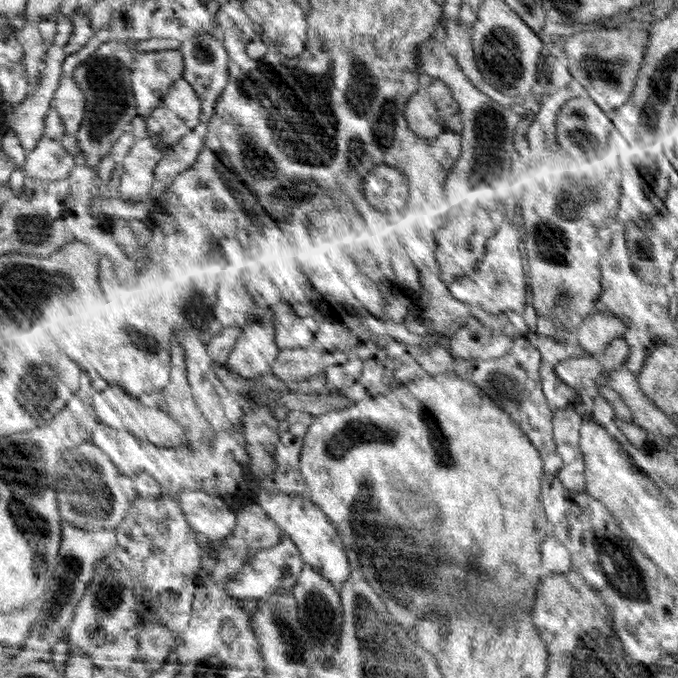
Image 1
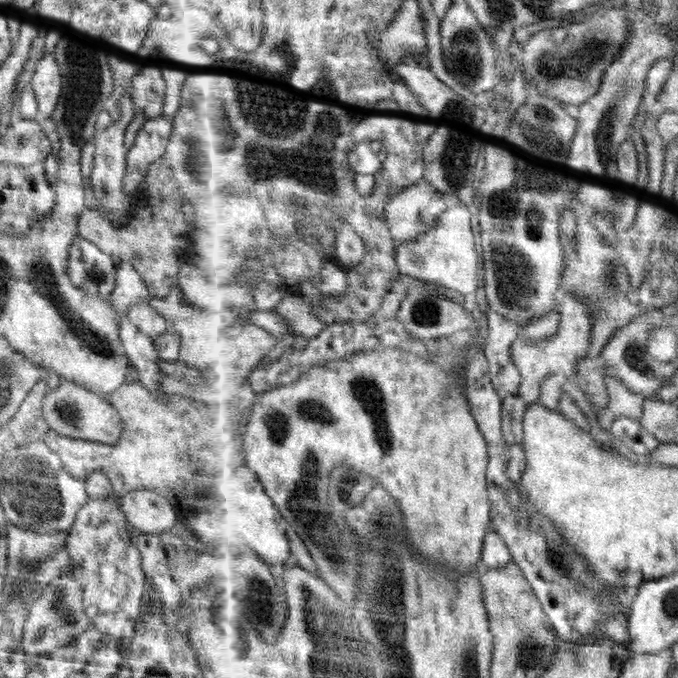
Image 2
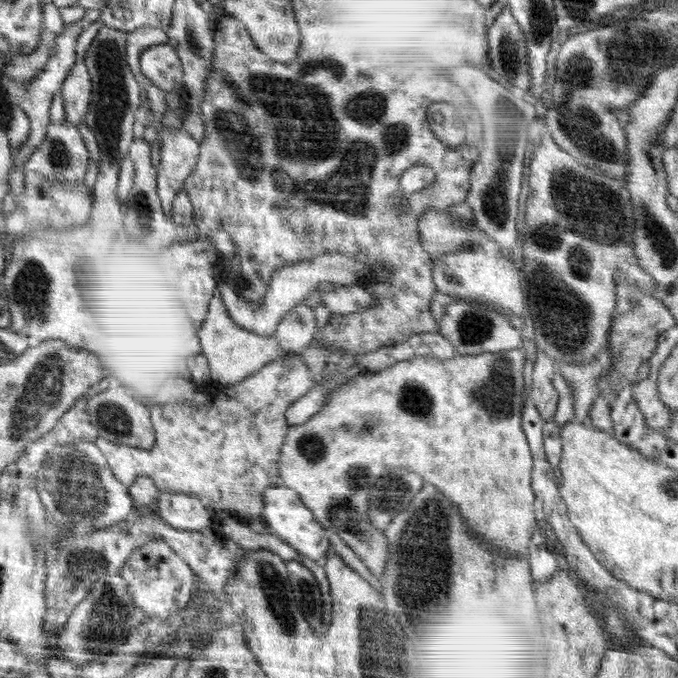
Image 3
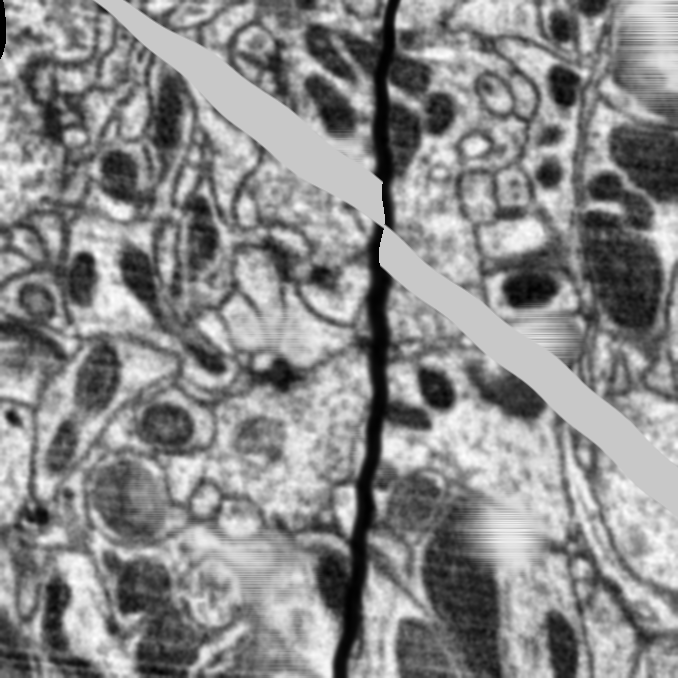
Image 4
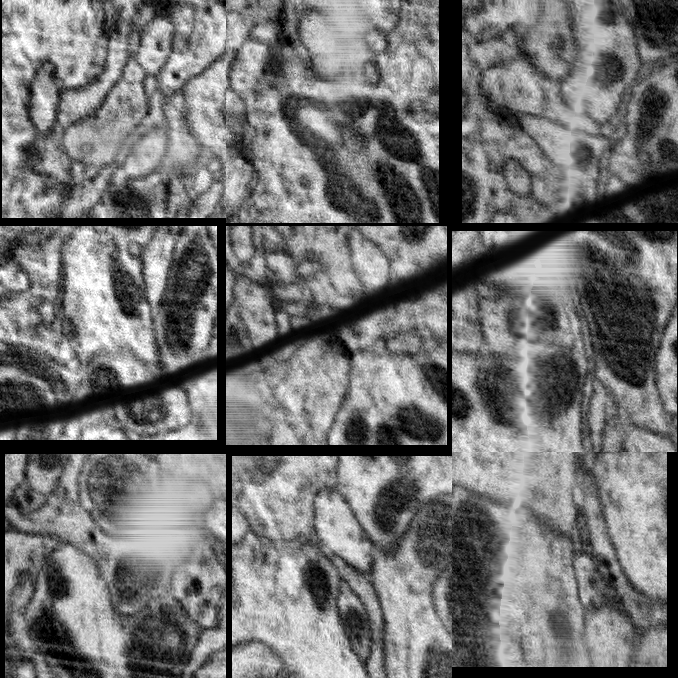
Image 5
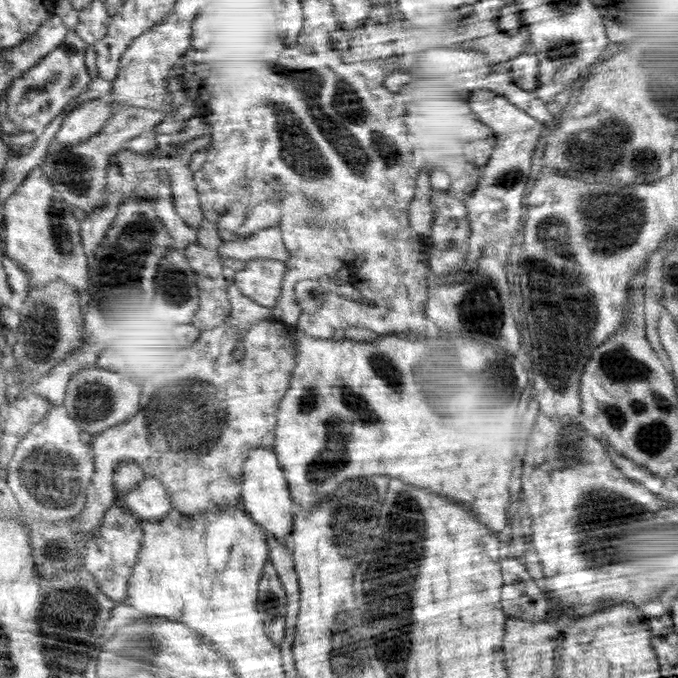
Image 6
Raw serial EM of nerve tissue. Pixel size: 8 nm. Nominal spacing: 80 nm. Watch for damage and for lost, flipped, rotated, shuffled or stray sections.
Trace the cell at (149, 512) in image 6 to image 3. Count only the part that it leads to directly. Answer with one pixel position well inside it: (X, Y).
(183, 511)

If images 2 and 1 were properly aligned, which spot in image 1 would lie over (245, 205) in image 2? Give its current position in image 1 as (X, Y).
(276, 228)

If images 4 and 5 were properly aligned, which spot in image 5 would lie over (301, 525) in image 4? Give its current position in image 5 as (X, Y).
(290, 534)

